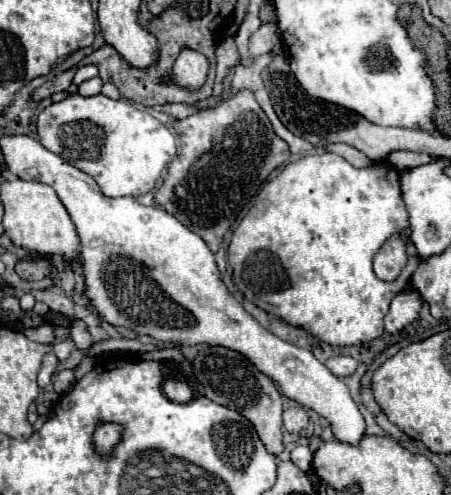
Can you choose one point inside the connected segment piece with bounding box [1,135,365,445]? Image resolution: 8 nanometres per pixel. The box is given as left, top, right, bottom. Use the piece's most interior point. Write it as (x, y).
(143, 269)

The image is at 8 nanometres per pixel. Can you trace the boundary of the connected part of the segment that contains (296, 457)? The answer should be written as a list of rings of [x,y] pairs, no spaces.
[[[297,447],[291,451],[291,461],[301,469],[301,471],[309,471],[311,469],[311,459],[313,459],[313,453],[305,447]]]

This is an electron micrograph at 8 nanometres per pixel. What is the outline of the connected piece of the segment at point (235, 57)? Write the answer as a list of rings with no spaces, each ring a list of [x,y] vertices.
[[[223,37],[215,49],[215,59],[217,59],[217,79],[215,79],[215,89],[213,93],[219,95],[223,93],[223,79],[227,75],[227,69],[237,65],[237,63],[243,63],[239,59],[239,53],[237,53],[237,47],[235,47],[235,41],[233,37]]]

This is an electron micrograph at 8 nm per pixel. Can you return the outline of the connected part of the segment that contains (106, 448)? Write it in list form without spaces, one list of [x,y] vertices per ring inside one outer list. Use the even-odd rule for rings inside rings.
[[[99,425],[95,431],[95,447],[99,453],[109,455],[111,447],[119,441],[119,425]]]

